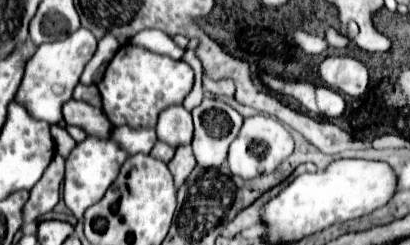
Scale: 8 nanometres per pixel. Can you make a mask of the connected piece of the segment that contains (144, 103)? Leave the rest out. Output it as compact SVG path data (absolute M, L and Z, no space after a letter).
M126 44L116 52L112 62L108 64L108 68L104 72L104 78L98 84L98 90L102 94L102 106L104 106L102 110L114 126L128 124L132 128L144 128L144 126L154 126L156 124L158 114L162 112L162 108L168 108L170 104L180 104L184 100L184 96L190 92L192 84L194 84L194 72L184 60L172 60L166 54L156 54L156 52L150 52L142 46Z

